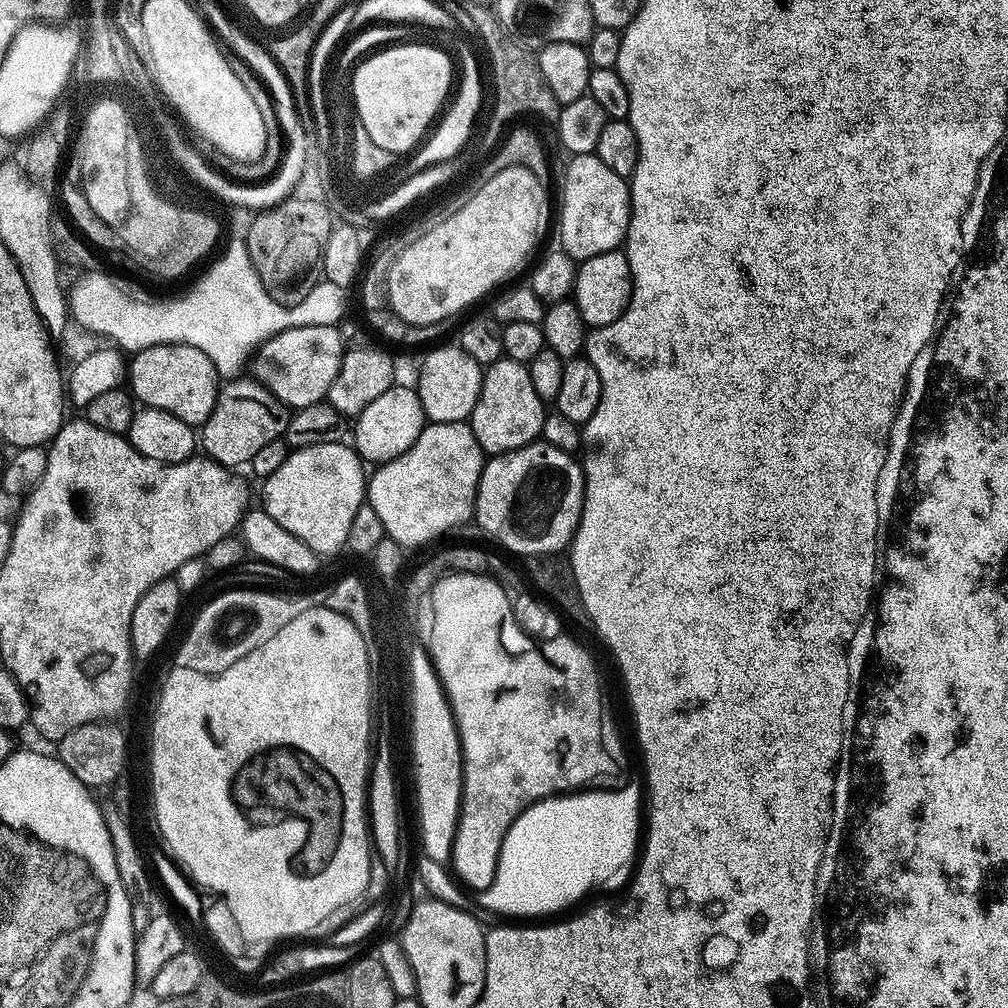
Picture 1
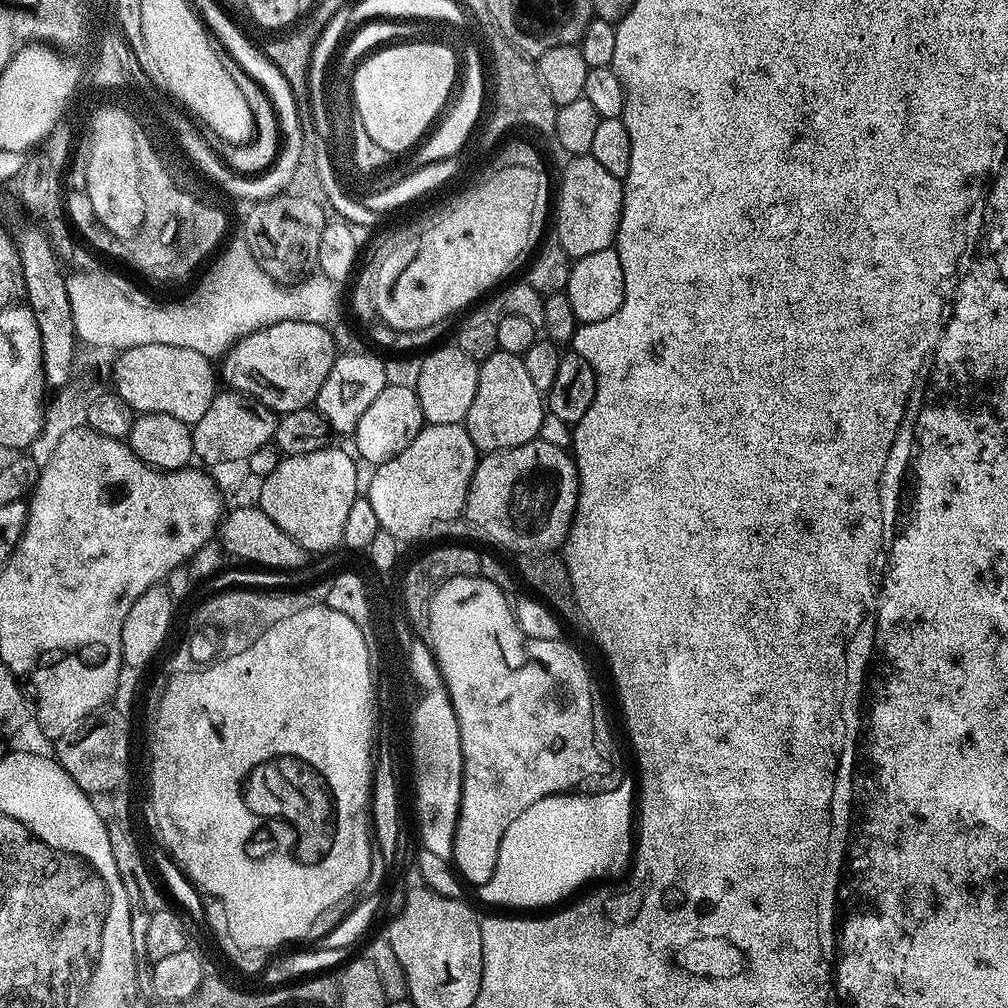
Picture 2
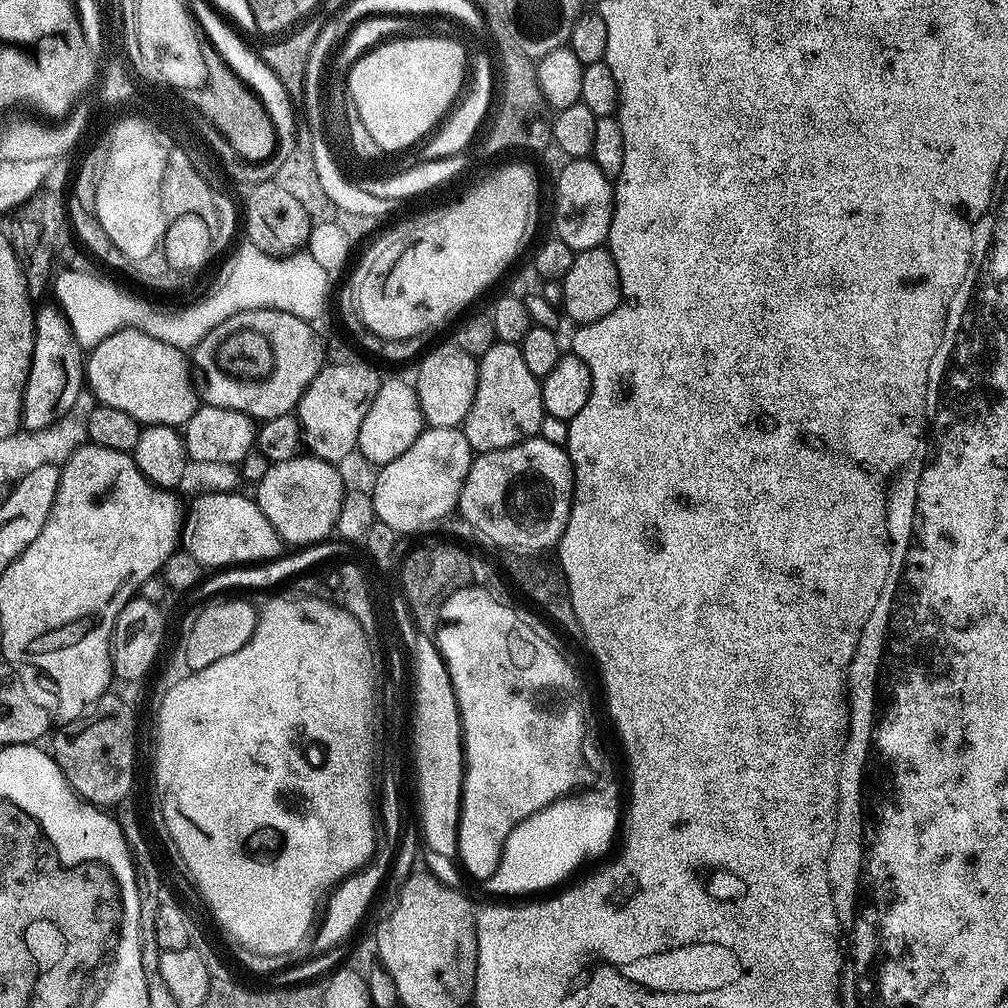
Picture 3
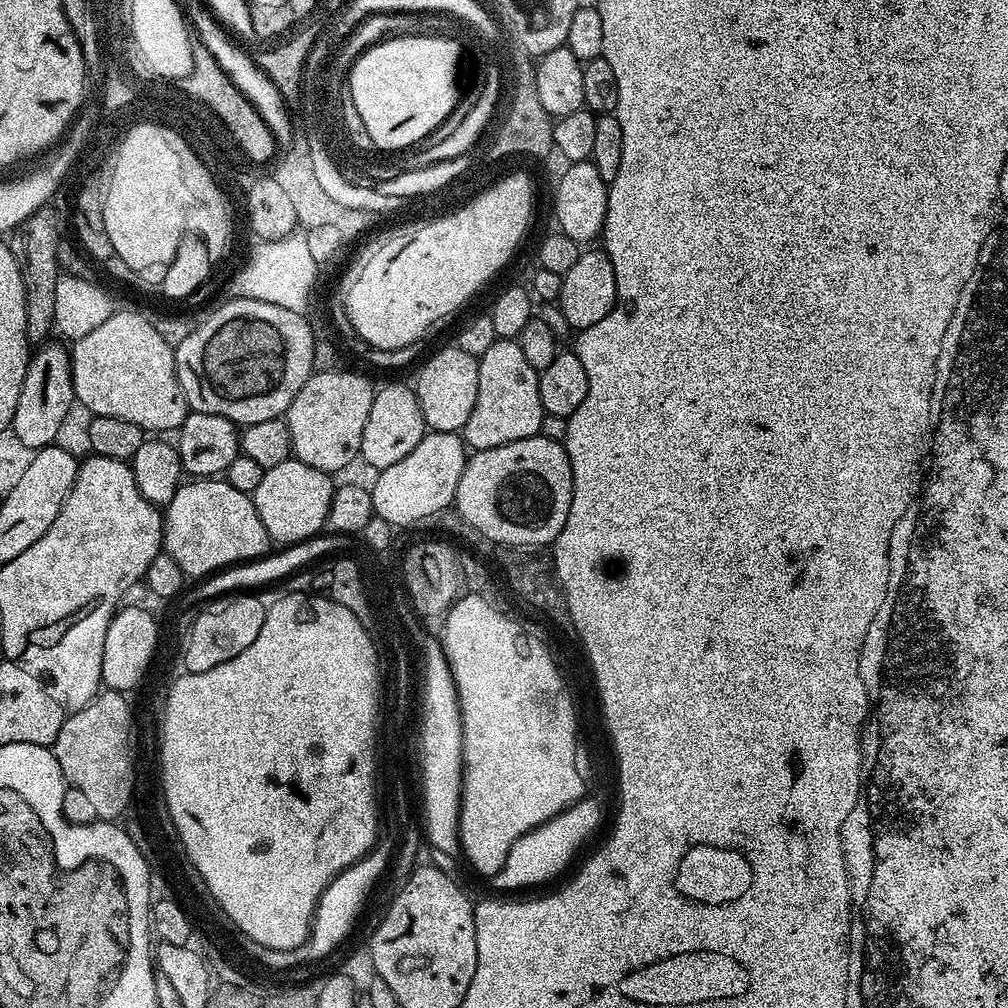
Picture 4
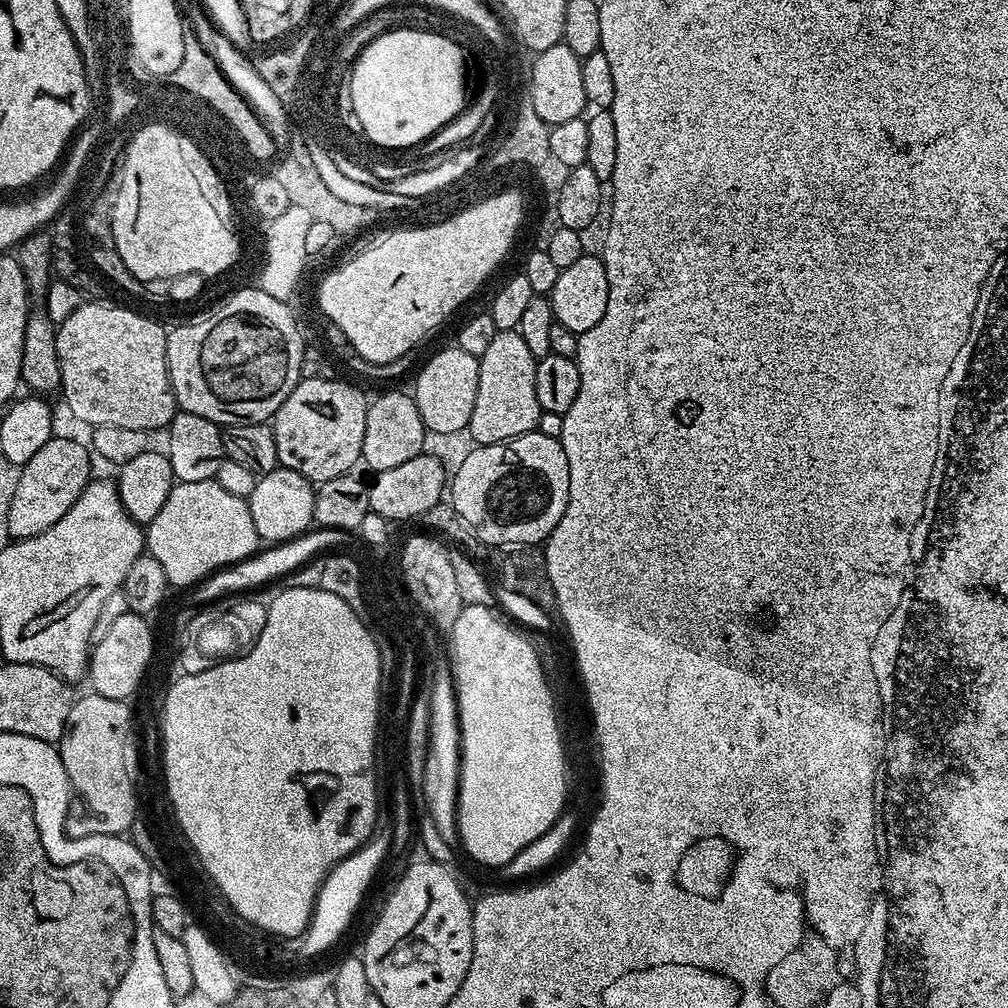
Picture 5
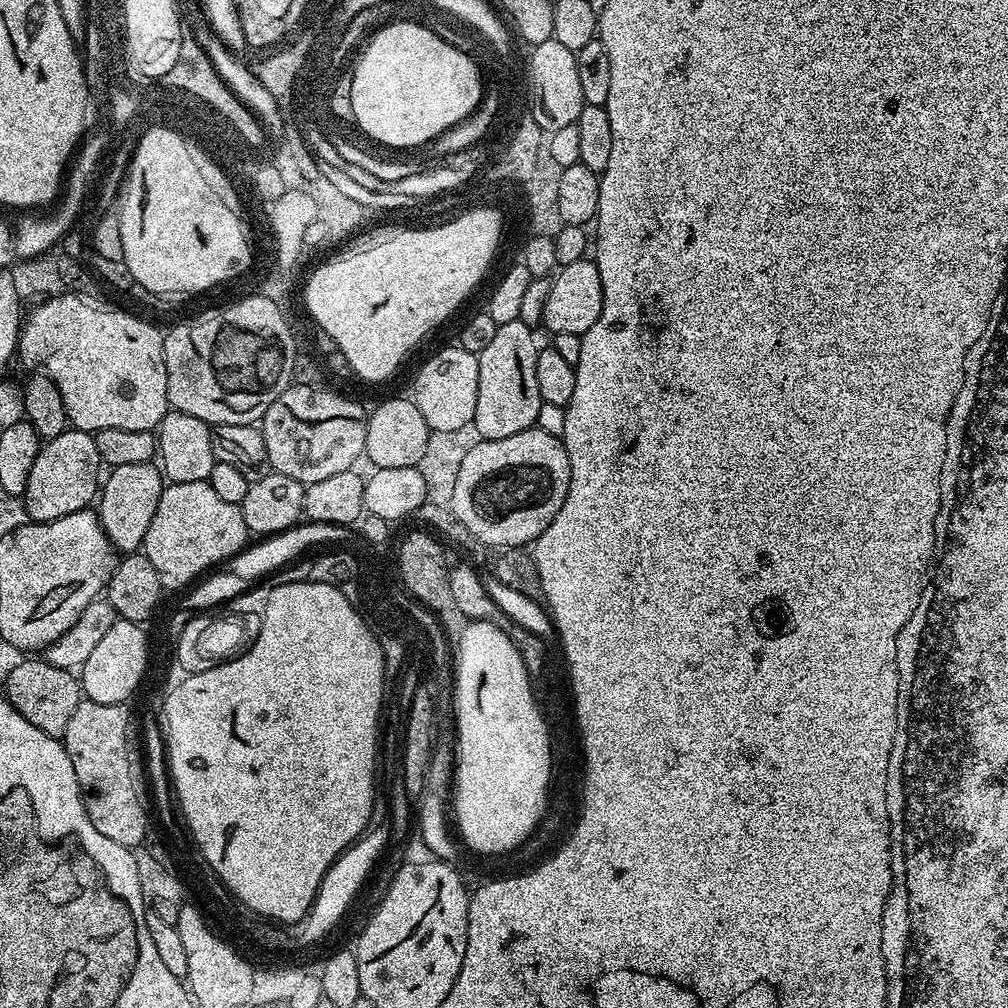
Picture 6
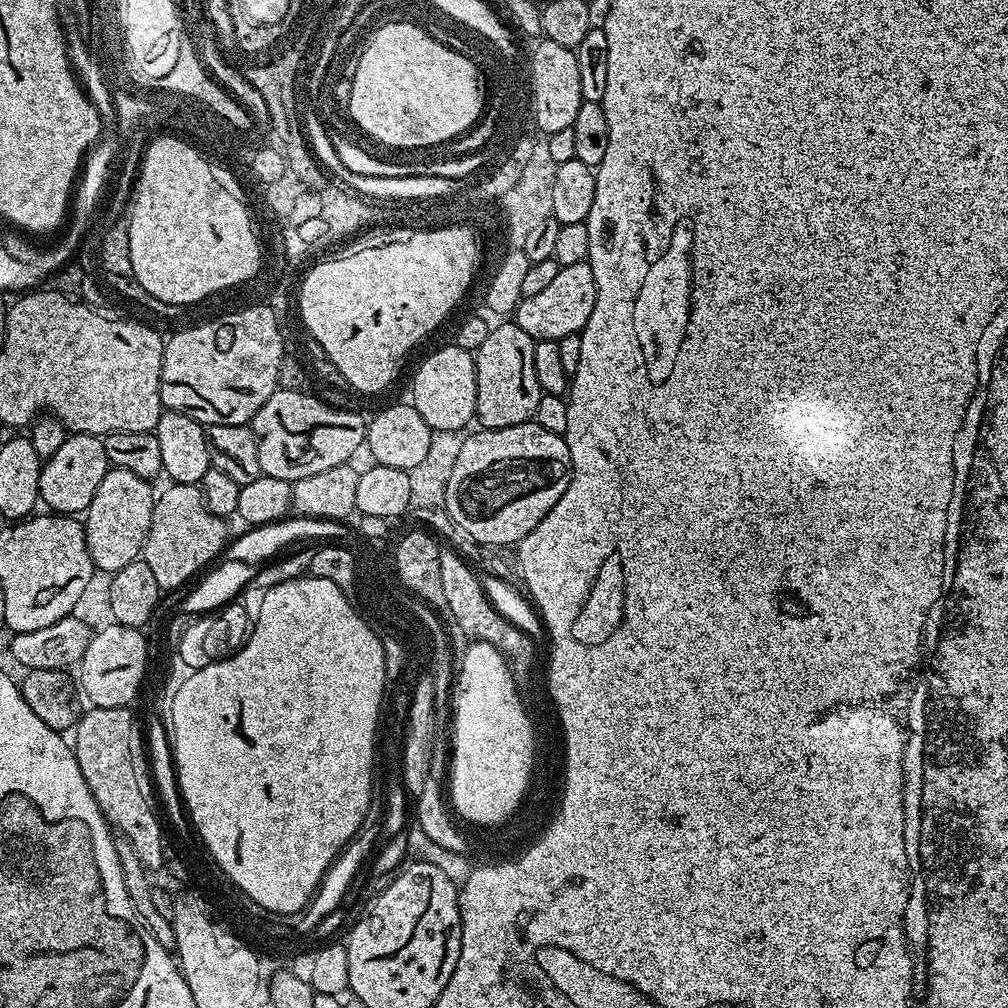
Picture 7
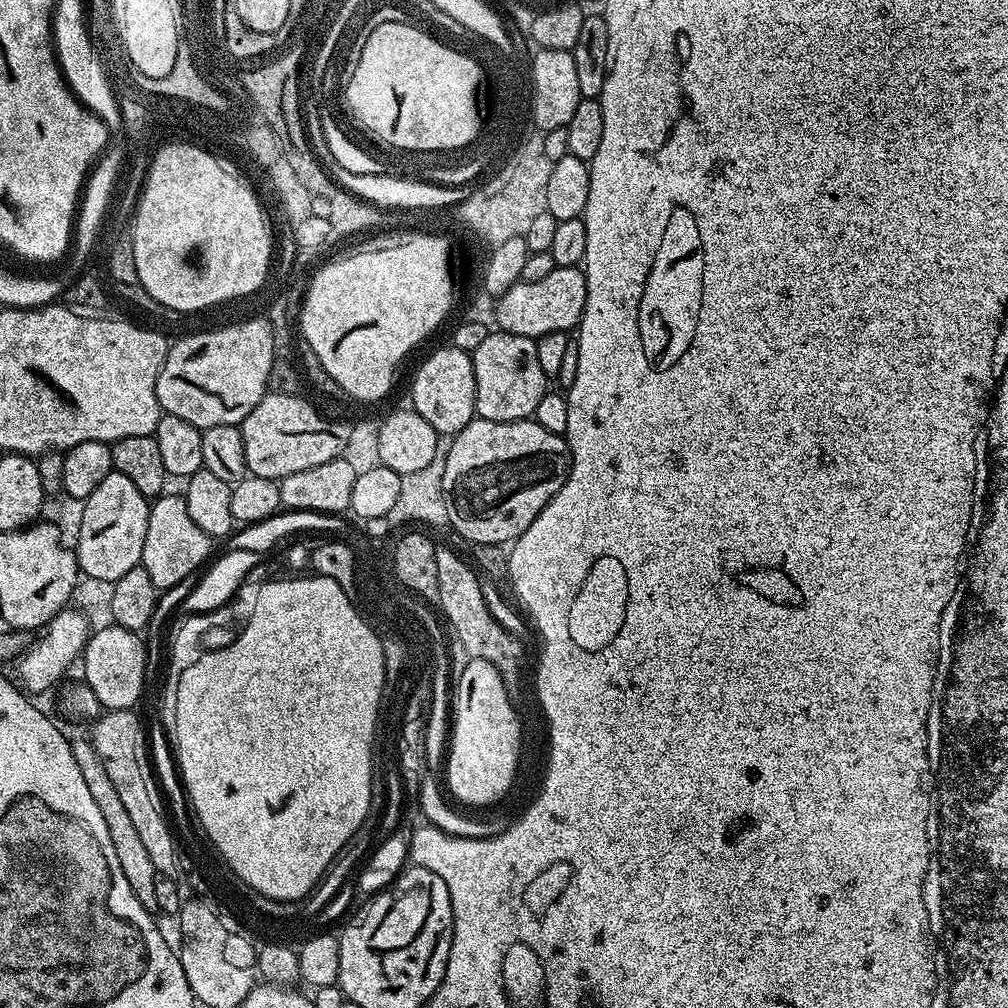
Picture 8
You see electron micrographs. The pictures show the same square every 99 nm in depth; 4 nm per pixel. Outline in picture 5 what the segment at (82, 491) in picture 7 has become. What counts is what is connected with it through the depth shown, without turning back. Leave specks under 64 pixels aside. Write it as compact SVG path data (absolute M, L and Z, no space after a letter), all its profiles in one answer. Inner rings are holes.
M55 437L30 458L20 468L18 488L14 498L10 501L9 510L9 534L12 540L25 540L42 534L47 528L52 528L54 522L78 502L84 487L93 479L92 460L93 453L90 448L80 446L66 438Z

